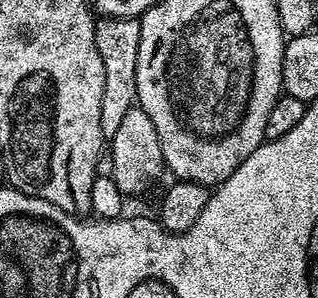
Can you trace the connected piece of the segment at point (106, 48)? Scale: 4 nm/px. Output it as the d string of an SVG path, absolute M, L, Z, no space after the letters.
M101 16L95 26L95 46L103 58L103 107L99 109L102 137L111 138L123 123L127 110L137 104L137 63L139 62L140 19Z

